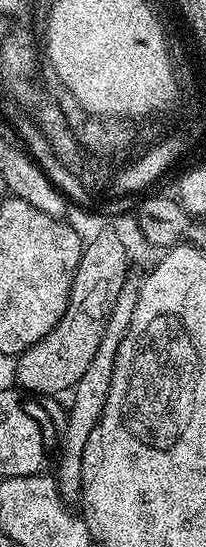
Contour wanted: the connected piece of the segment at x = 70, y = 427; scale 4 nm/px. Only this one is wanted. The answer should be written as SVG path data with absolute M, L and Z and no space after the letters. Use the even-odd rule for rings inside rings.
M126 278L123 289L119 289L119 297L115 297L115 309L111 309L111 317L107 321L107 329L103 329L103 341L99 341L99 350L95 353L91 366L79 377L76 387L71 392L73 404L69 407L69 416L63 423L63 438L59 443L59 458L56 460L55 478L61 495L67 501L77 501L81 498L81 478L83 477L83 449L91 438L91 429L103 417L103 405L107 405L107 393L111 387L111 373L115 369L115 353L119 353L119 345L131 327L131 316L135 313L135 305L139 301L141 279Z

